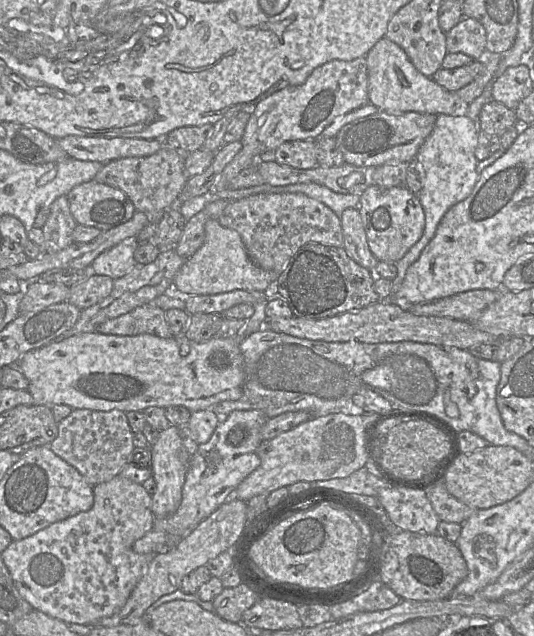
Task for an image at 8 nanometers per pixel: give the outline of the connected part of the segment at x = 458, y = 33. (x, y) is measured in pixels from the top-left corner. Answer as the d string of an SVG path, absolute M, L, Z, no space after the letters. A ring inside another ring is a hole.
M463 17L446 33L446 49L448 53L463 53L474 60L481 59L486 53L486 31L483 25L473 18Z

